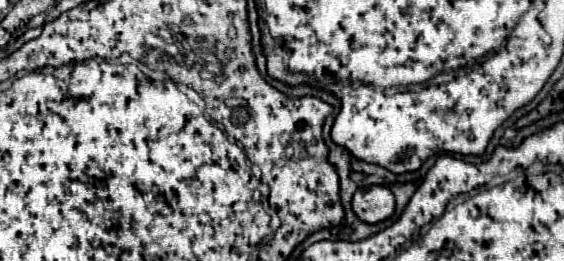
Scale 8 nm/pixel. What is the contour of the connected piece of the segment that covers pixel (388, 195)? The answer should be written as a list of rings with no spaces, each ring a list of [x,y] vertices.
[[[382,185],[358,189],[352,199],[352,209],[366,223],[380,223],[394,213],[392,191]]]

